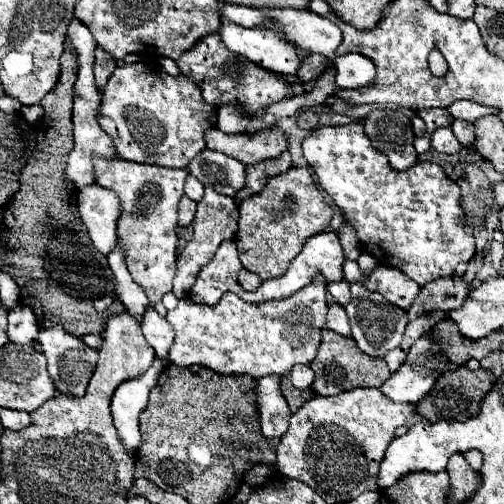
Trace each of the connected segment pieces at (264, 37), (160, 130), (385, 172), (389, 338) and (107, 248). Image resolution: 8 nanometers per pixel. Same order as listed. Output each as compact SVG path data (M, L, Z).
M220 16L220 28L218 28L218 34L224 42L224 46L230 50L230 52L236 52L240 54L242 58L254 62L254 64L260 64L260 68L268 68L270 72L276 72L276 74L296 74L296 70L300 68L300 56L298 56L298 50L296 46L288 44L282 34L266 24L262 28L242 28L242 26L236 26L232 22L228 22L224 16Z
M136 62L136 64L118 66L108 78L108 84L102 90L98 124L114 140L114 148L120 158L142 162L142 164L186 168L188 162L206 148L204 132L210 128L216 128L216 116L218 116L218 106L206 102L206 108L204 108L200 86L194 80L190 80L184 74L180 76L166 74L166 70L158 62L148 62L148 64Z
M362 122L320 126L304 138L302 150L320 186L336 202L344 220L354 226L364 250L380 264L394 266L424 286L452 276L460 262L474 256L474 236L464 232L460 188L438 164L420 162L404 172L392 170L388 158L372 148Z
M358 282L350 284L350 292L352 292L352 300L346 306L346 314L348 314L350 326L352 326L352 338L356 340L356 344L360 346L360 350L364 354L368 354L372 358L384 358L386 352L398 348L402 342L404 328L408 324L406 312L400 310L398 306L390 304L380 292L372 292Z
M90 184L78 192L78 212L88 228L94 248L108 256L116 246L116 220L120 204L112 192Z

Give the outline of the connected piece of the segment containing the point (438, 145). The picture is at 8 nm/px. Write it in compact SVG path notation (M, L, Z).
M450 126L436 128L430 136L430 144L436 152L442 152L442 154L458 154L462 150L462 144L456 140Z

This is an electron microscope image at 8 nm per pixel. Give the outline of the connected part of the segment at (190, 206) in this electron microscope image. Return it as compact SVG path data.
M182 196L178 206L178 226L188 226L194 220L194 212L196 212L196 202Z

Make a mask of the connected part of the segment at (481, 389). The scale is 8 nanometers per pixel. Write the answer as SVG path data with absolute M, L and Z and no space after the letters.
M460 366L458 370L446 372L444 376L440 376L440 380L432 388L432 392L428 396L424 396L424 400L418 402L418 414L430 422L438 422L442 418L464 422L468 418L474 418L480 414L480 404L482 404L484 396L492 390L494 382L496 382L496 376L490 370L484 370L484 368L468 370L466 366Z

